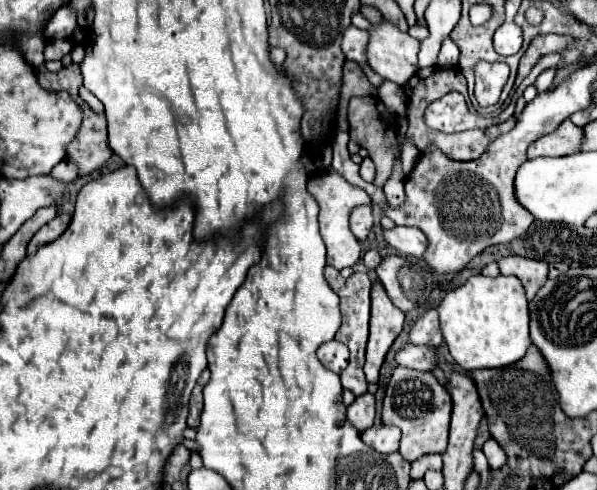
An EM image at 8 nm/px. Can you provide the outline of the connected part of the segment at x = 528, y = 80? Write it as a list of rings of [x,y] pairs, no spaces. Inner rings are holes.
[[[552,53],[542,57],[538,61],[537,65],[533,67],[530,74],[522,81],[519,87],[515,90],[514,95],[518,95],[518,98],[521,97],[523,95],[524,90],[528,87],[528,85],[532,85],[536,81],[539,74],[541,74],[544,71],[544,69],[546,70],[552,67],[557,69],[560,62],[561,57],[558,53]]]

